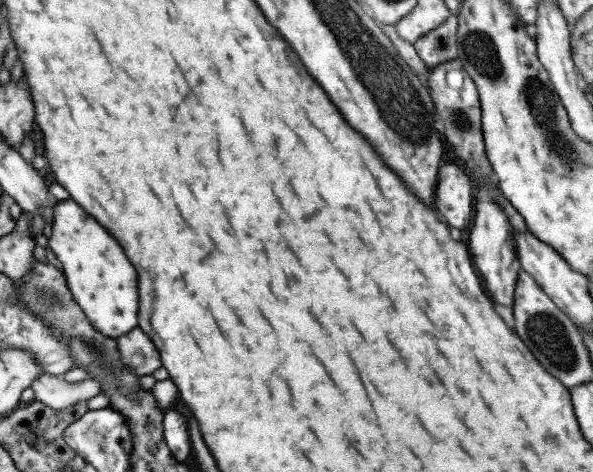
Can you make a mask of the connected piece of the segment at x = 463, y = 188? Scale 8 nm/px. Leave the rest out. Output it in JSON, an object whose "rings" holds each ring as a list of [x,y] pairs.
{"rings":[[[444,163],[437,170],[435,210],[445,224],[461,230],[472,222],[473,182],[457,165]]]}

